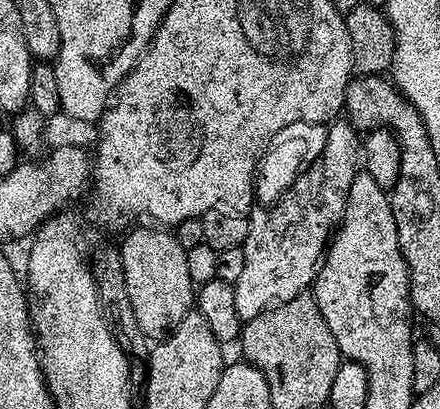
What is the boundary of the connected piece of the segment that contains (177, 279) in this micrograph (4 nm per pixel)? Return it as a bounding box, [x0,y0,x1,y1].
[118,227,194,343]

